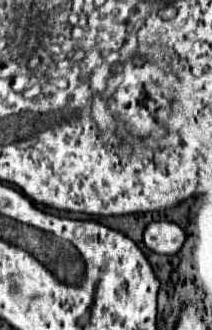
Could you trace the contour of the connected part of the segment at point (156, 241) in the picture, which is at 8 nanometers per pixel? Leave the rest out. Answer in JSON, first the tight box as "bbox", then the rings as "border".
{"bbox":[144,220,184,254],"border":[[[168,220],[150,222],[144,230],[144,244],[156,254],[176,254],[184,244],[184,230]]]}

